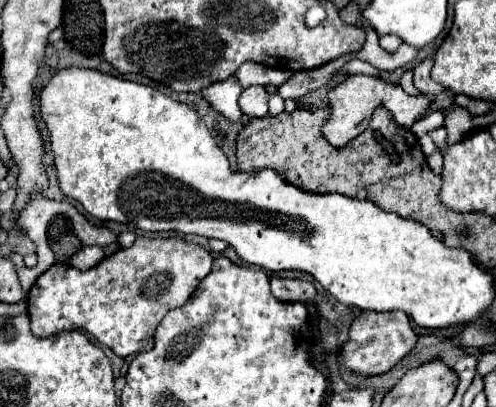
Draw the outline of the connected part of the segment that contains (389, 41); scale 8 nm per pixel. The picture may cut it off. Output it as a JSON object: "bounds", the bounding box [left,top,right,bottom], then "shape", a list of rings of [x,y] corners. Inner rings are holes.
{"bounds":[379,36,403,54],"shape":[[[381,36],[381,38],[379,38],[379,44],[381,44],[381,48],[383,48],[385,52],[393,54],[393,52],[399,50],[399,46],[401,46],[403,42],[401,42],[397,36]]]}

